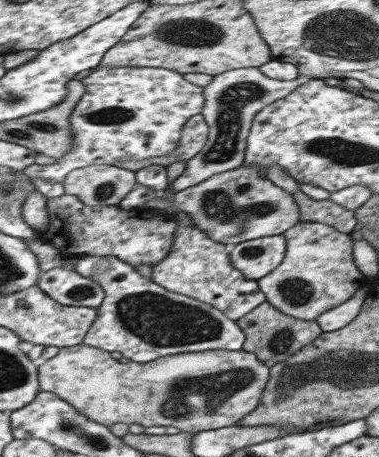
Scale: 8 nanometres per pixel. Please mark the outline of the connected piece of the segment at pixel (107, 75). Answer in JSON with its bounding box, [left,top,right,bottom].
[24,63,205,183]

